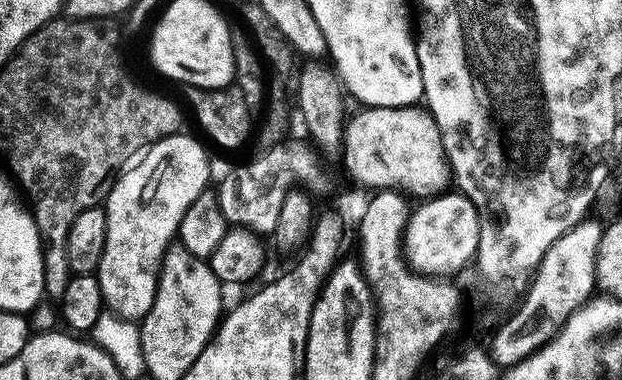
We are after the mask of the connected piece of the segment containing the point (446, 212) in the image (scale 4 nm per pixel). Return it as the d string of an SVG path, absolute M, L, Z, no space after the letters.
M460 192L442 193L422 201L417 211L408 215L403 229L403 257L410 267L421 276L453 276L456 270L474 259L477 247L473 238L480 241L483 233L477 219L478 207Z

